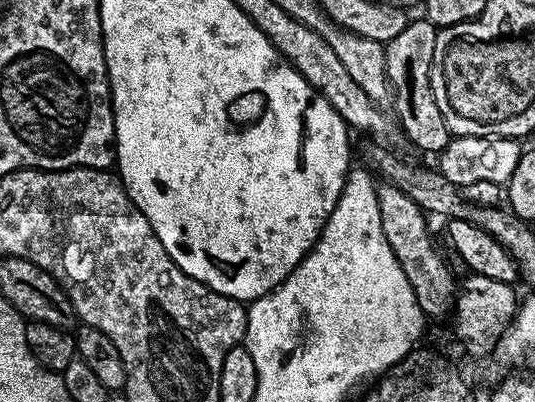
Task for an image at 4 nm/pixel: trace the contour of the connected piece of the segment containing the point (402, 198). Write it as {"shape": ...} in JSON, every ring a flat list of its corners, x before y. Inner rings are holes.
{"shape":[[388,183,378,184,377,198,379,223,383,223,383,235,387,235,387,243,399,267,403,267,407,283,411,283,411,291,415,291,415,299,422,313,430,318,437,317,440,313,448,314,455,304,455,281,453,285,453,273,445,266,445,257,433,242,433,233,425,222,425,210,417,206,411,195]]}

